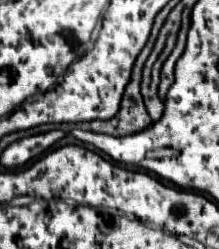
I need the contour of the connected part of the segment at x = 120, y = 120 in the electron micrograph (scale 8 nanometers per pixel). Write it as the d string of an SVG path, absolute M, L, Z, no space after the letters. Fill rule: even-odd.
M134 71L124 99L122 99L122 107L118 111L116 117L112 117L110 121L86 121L86 123L62 123L60 127L72 127L72 129L86 129L86 131L94 131L94 133L106 133L106 135L114 135L114 137L122 137L122 135L132 135L138 133L146 127L150 127L150 123L154 123L150 119L150 115L146 113L146 105L142 101L140 95L140 83L142 83L142 71Z

